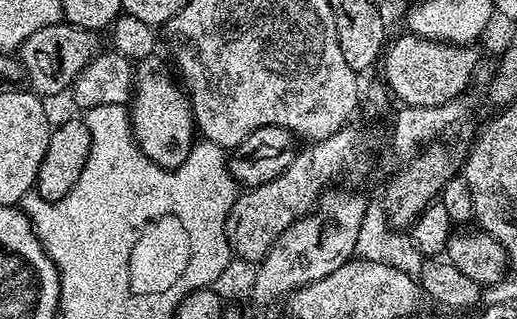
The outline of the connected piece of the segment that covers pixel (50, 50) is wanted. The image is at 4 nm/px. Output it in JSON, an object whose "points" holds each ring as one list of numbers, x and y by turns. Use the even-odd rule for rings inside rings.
{"points":[[63,20,58,24,50,24,50,28,38,28,38,32,26,36,20,45,18,57,31,93,41,100,49,100,63,90,64,93,71,91,72,83,101,49,96,38,99,38,97,31,78,28]]}

